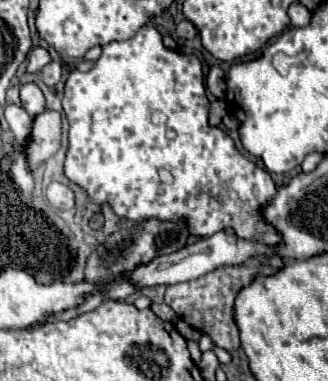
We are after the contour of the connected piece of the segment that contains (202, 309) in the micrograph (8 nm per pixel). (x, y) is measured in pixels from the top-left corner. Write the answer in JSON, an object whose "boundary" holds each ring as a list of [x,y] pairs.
{"boundary":[[[249,261],[245,265],[233,265],[233,267],[225,265],[225,267],[219,267],[219,269],[207,273],[199,279],[169,285],[167,291],[165,291],[165,303],[169,307],[173,307],[173,311],[185,323],[189,323],[191,327],[209,335],[215,345],[219,345],[227,351],[233,351],[233,349],[239,349],[239,331],[237,331],[237,325],[233,321],[233,301],[235,301],[237,291],[243,285],[249,285],[255,275],[259,275],[259,273],[269,275],[269,273],[275,273],[275,271],[277,271],[275,267],[259,265],[255,261]]]}

